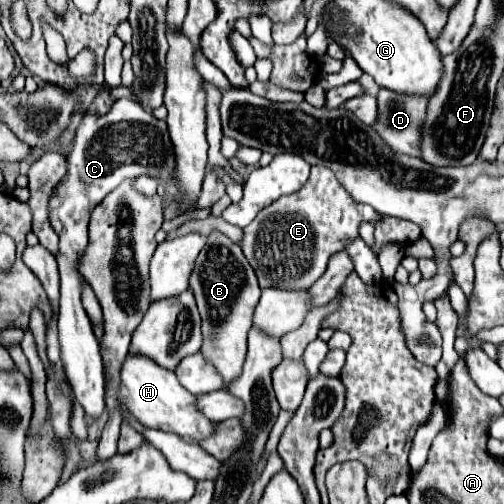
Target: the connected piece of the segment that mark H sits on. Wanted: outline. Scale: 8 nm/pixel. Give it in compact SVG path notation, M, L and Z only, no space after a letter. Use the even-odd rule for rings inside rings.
M136 354L126 356L120 368L120 388L118 388L116 398L120 406L126 408L146 428L174 432L180 438L194 440L194 442L200 442L206 436L210 436L210 432L214 432L214 422L206 420L194 408L196 396L190 394L186 388L182 388L182 384L178 382L172 370L158 366L148 356L136 356Z

